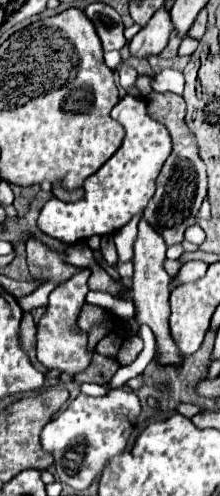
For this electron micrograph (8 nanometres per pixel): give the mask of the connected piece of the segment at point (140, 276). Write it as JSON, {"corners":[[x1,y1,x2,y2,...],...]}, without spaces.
{"corners":[[140,220,138,226,138,236,134,240,134,278,132,278,132,300,136,306,136,322,138,324,148,324,156,336,158,344,158,360,160,364,178,364,182,360,182,354,178,352,176,344,170,338,168,330,168,316,170,316,170,306,168,306,168,296,170,296,170,276,164,270,166,262,166,244,162,236,146,222]]}

